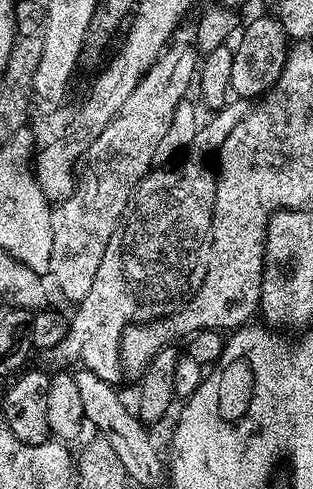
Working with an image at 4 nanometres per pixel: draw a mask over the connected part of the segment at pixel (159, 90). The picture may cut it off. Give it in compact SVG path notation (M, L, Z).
M191 43L175 44L164 49L142 82L134 86L134 94L126 98L122 108L110 118L98 138L90 142L76 166L72 193L51 209L53 246L49 258L50 279L71 302L86 298L86 293L90 291L98 274L98 266L102 266L102 254L106 254L106 242L110 242L110 234L114 234L114 226L120 221L130 194L153 167L152 159L160 143L167 138L172 119L188 87L191 84L193 87L198 72L197 49Z

